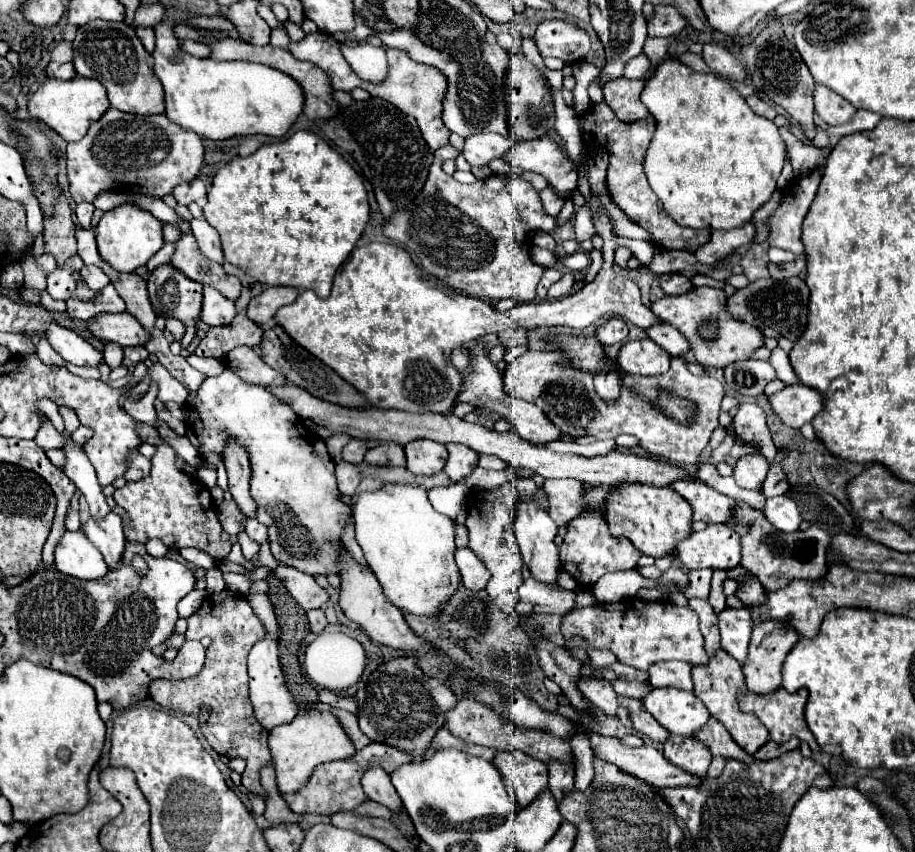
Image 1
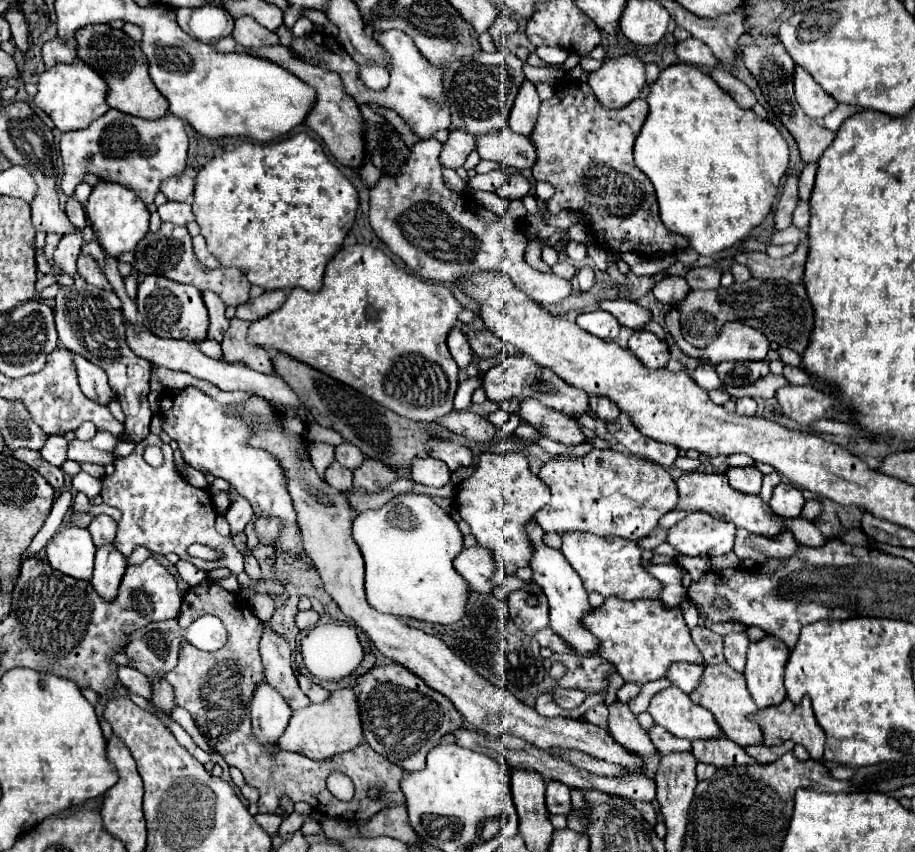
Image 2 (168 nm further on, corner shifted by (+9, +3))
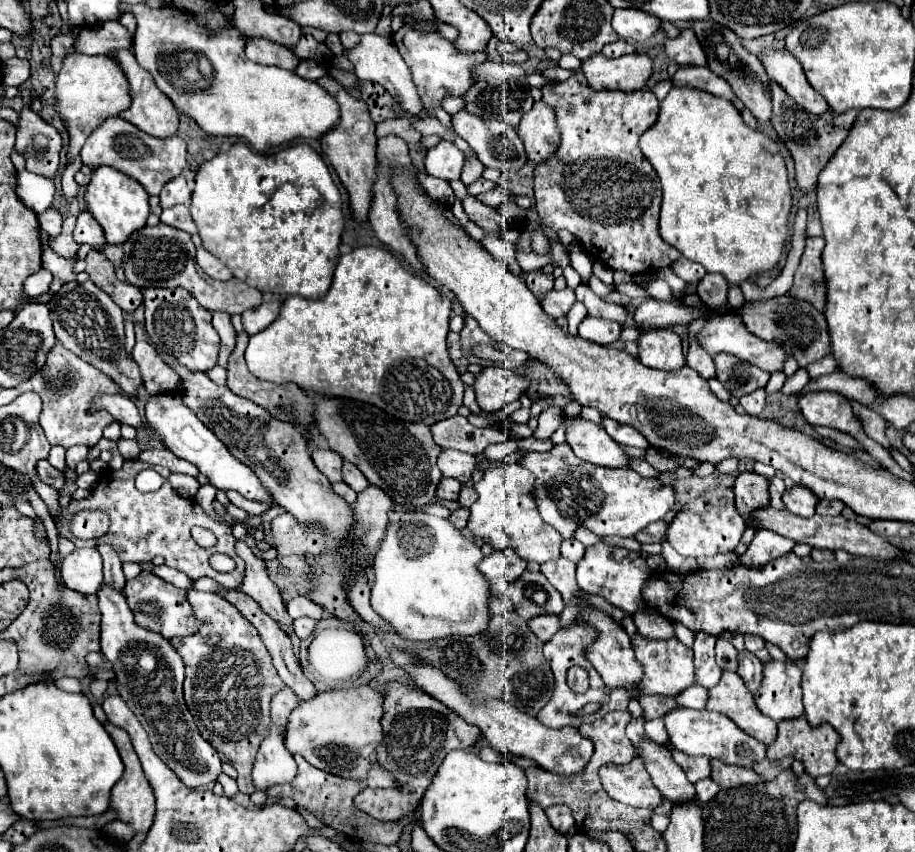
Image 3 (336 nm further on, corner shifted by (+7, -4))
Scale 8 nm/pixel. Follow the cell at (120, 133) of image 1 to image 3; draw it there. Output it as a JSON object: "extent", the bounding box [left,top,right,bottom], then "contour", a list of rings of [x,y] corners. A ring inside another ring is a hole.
{"extent":[82,117,186,195],"contour":[[[110,117],[106,119],[100,127],[96,127],[94,133],[86,139],[82,151],[82,161],[84,165],[90,167],[100,167],[100,165],[110,165],[132,179],[140,181],[150,195],[158,195],[160,189],[174,177],[182,173],[186,167],[186,143],[180,137],[170,137],[170,139],[156,139],[146,133],[142,133],[136,125],[124,121],[122,117]]]}

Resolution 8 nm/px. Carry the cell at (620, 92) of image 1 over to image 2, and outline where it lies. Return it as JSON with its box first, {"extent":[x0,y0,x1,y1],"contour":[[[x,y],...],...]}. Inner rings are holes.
{"extent":[588,56,646,108],"contour":[[[620,56],[606,60],[596,72],[590,72],[588,84],[604,108],[624,108],[640,98],[646,86],[644,64],[634,56]]]}

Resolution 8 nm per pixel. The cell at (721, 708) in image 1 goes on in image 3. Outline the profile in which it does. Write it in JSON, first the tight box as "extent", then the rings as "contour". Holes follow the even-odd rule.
{"extent":[706,671,778,745],"contour":[[[724,671],[720,683],[710,689],[706,709],[728,715],[740,729],[766,745],[776,739],[778,723],[758,711],[752,693],[734,671]]]}

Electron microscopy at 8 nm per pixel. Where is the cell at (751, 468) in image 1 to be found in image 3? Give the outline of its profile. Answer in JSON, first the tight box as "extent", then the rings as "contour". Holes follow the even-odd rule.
{"extent":[734,473,768,525],"contour":[[[740,473],[734,483],[736,493],[736,509],[740,515],[744,515],[746,523],[750,525],[750,515],[754,511],[768,507],[768,479],[758,473]]]}

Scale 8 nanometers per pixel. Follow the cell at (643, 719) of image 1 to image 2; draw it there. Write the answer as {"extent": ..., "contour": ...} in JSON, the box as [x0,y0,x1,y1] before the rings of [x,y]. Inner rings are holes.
{"extent":[650,724,690,754],"contour":[[[654,724],[650,728],[650,740],[652,744],[656,744],[656,750],[660,754],[670,754],[670,752],[684,752],[684,750],[690,750],[690,740],[682,740],[682,738],[676,738],[672,736],[668,730],[660,728],[658,724]]]}

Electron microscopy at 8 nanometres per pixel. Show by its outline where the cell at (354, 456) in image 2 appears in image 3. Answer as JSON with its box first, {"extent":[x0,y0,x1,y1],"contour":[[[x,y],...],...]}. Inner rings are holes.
{"extent":[342,461,370,493],"contour":[[[344,461],[344,467],[342,467],[342,479],[344,479],[344,483],[350,485],[356,493],[364,491],[364,489],[370,485],[368,479],[362,475],[362,471],[358,471],[358,467],[354,467],[354,465],[348,463],[348,461]]]}

